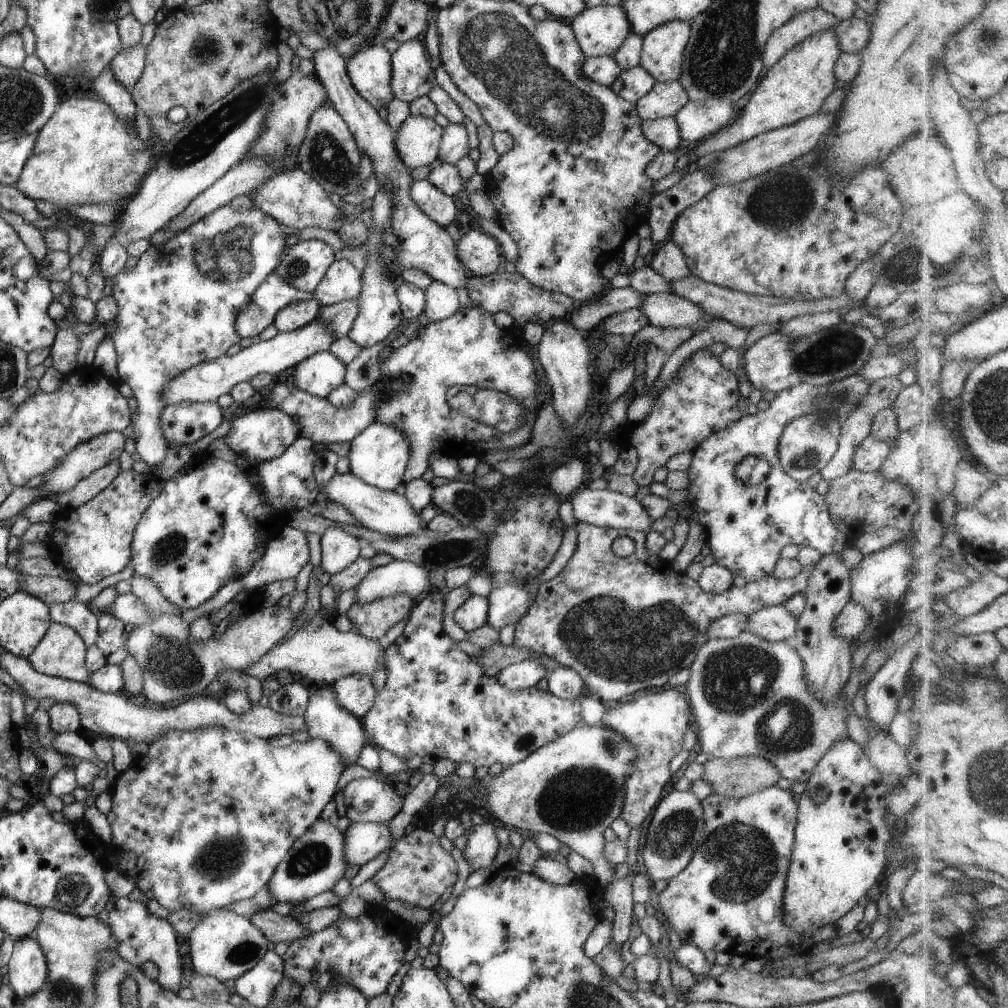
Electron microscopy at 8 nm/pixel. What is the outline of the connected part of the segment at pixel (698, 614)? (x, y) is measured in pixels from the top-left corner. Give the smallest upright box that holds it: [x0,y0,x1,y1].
[513,521,812,705]

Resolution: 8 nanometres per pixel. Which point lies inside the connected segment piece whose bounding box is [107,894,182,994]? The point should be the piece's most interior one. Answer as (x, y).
(141, 936)

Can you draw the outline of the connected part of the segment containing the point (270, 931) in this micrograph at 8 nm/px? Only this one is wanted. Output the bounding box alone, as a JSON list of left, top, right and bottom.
[249,909,310,944]

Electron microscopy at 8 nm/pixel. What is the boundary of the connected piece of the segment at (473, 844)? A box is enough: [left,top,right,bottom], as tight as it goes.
[462,821,500,872]

